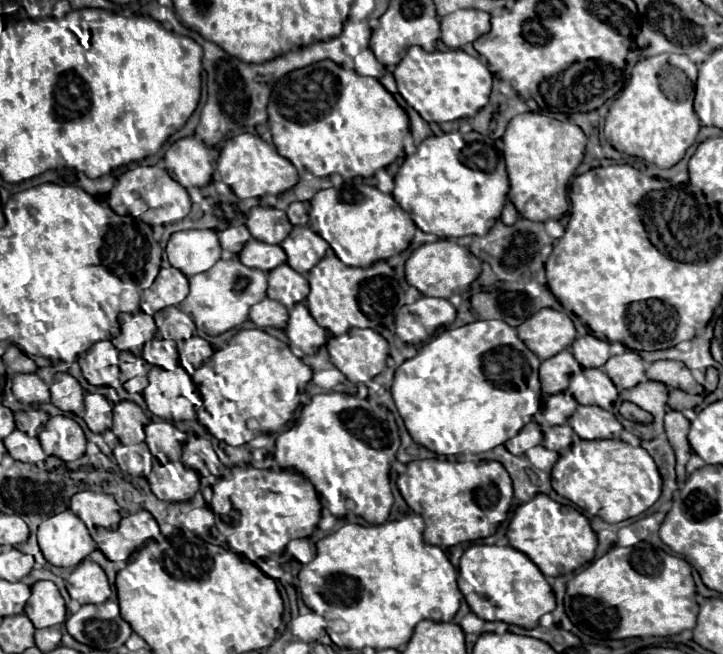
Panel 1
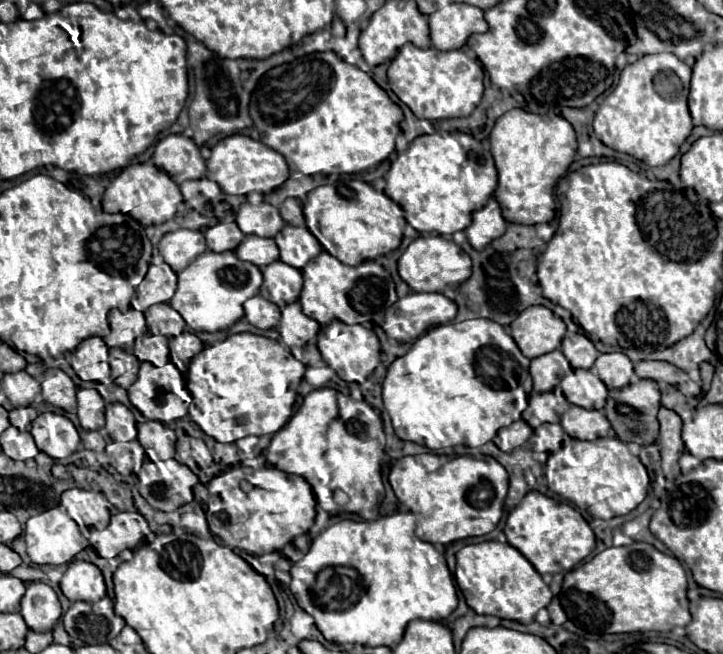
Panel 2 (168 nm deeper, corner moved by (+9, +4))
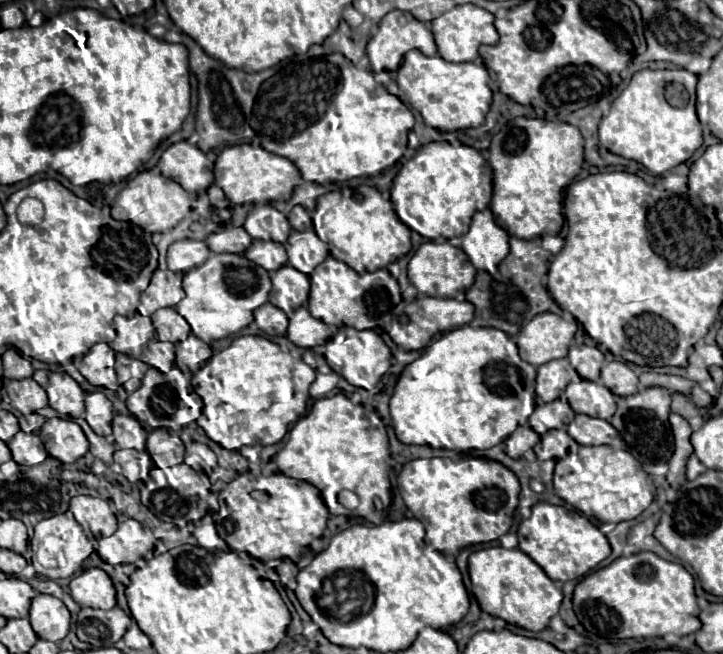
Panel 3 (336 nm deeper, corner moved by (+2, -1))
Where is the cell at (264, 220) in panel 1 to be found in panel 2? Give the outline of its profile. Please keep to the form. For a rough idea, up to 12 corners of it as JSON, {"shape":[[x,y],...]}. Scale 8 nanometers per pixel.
{"shape":[[245,201],[237,225],[245,235],[275,237],[285,221],[269,203]]}

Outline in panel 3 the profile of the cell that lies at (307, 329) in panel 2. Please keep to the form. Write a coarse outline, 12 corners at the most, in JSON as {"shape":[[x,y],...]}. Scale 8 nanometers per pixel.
{"shape":[[302,306],[290,316],[286,338],[314,348],[330,328]]}

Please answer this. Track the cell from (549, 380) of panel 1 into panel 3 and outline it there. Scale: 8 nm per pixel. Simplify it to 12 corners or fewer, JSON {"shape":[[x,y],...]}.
{"shape":[[568,358],[537,369],[535,392],[556,400],[570,382],[580,380]]}

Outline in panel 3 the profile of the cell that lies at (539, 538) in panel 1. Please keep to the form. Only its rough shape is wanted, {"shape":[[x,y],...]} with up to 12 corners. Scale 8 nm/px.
{"shape":[[538,502],[518,548],[554,582],[610,556],[580,512]]}

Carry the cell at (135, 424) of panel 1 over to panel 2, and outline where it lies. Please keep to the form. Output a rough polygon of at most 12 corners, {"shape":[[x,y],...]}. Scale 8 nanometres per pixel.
{"shape":[[121,403],[105,407],[113,441],[137,439],[133,413]]}

